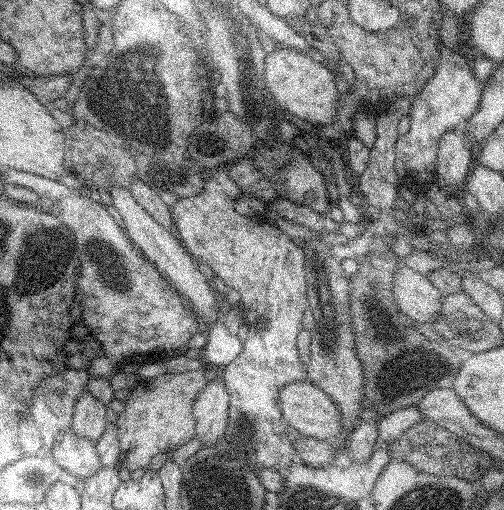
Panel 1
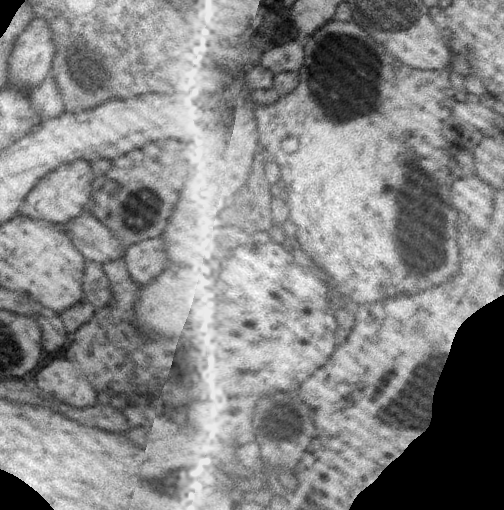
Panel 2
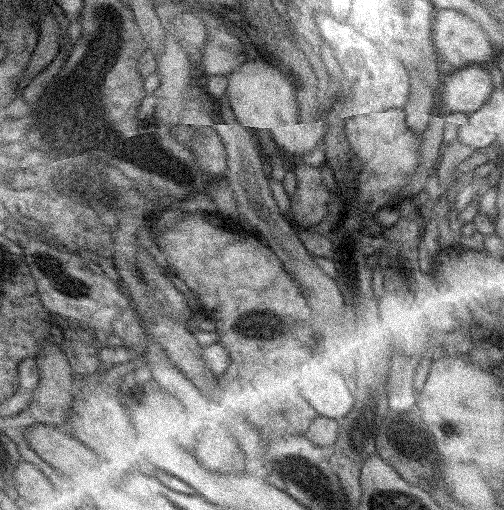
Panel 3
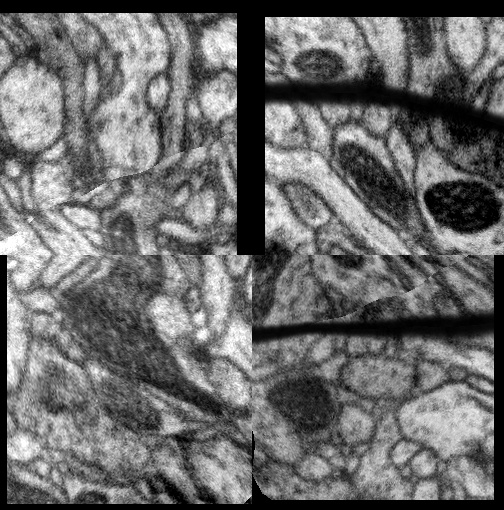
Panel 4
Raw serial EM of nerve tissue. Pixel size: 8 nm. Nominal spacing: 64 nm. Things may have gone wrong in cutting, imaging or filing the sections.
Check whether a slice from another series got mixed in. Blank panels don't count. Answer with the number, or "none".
2

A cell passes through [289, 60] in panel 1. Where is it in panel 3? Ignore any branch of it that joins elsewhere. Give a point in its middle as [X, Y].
[263, 103]

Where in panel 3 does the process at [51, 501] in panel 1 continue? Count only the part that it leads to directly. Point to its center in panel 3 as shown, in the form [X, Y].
[31, 483]

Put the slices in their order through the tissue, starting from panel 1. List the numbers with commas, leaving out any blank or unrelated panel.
1, 4, 3

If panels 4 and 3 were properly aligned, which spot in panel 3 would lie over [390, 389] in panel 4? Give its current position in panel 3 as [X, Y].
[69, 465]

